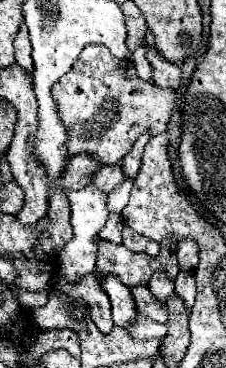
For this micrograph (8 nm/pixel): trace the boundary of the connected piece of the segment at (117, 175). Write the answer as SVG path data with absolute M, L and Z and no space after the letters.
M103 166L101 170L97 170L97 176L93 176L91 184L95 188L101 188L105 194L109 194L117 184L121 184L125 180L121 166Z

